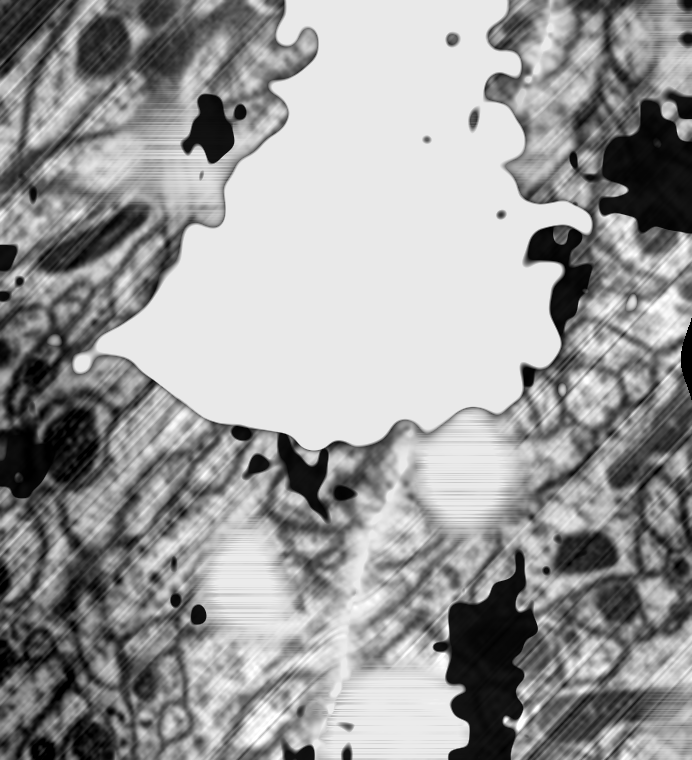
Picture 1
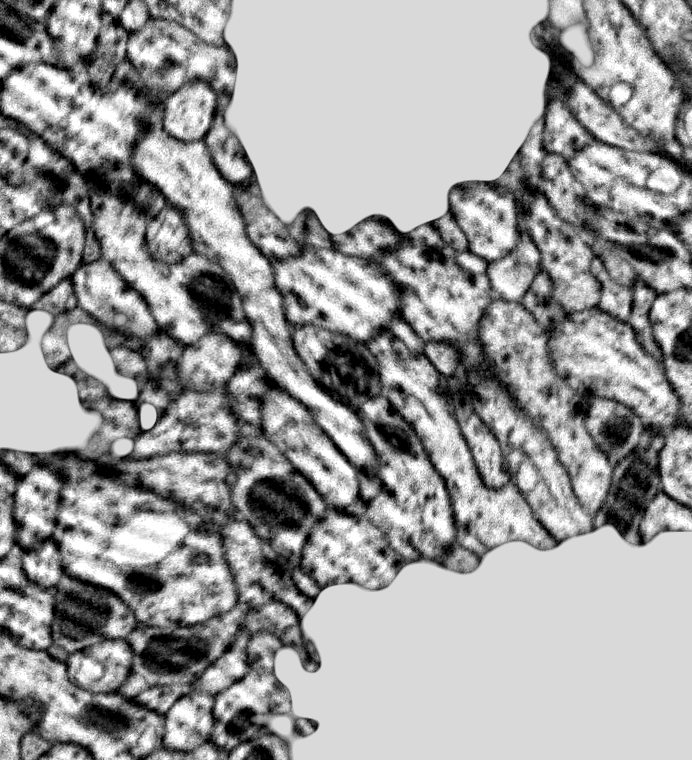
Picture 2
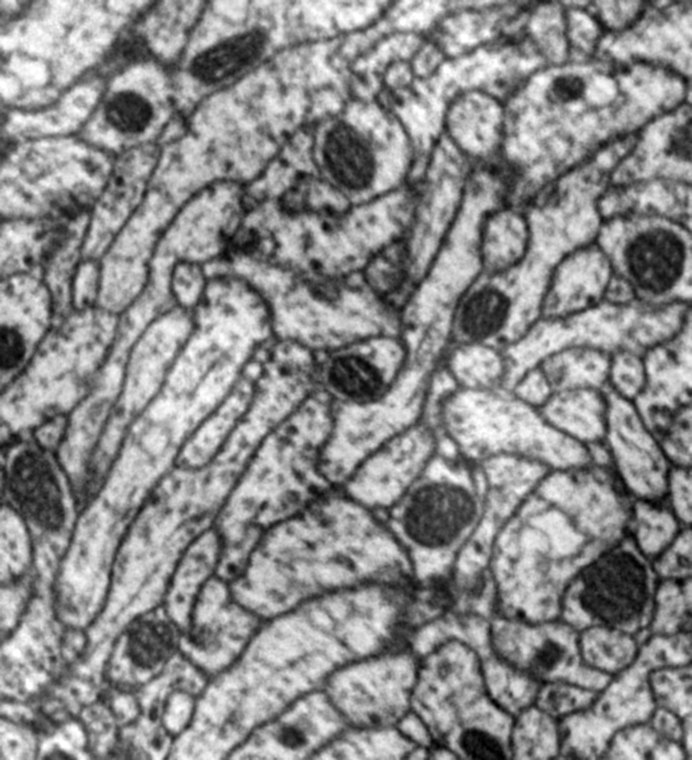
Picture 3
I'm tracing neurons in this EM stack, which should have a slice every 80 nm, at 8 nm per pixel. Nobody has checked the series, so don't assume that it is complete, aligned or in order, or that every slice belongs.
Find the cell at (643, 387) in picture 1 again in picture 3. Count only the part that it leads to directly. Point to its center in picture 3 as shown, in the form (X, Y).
(627, 374)

